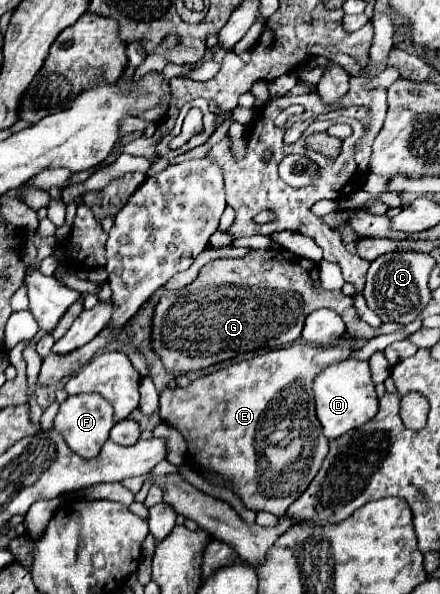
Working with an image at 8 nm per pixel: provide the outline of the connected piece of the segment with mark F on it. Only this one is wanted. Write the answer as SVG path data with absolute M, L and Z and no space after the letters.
M76 394L68 396L60 404L60 412L56 414L54 428L64 436L70 450L82 458L94 458L100 454L100 448L110 436L114 426L114 408L98 394Z

